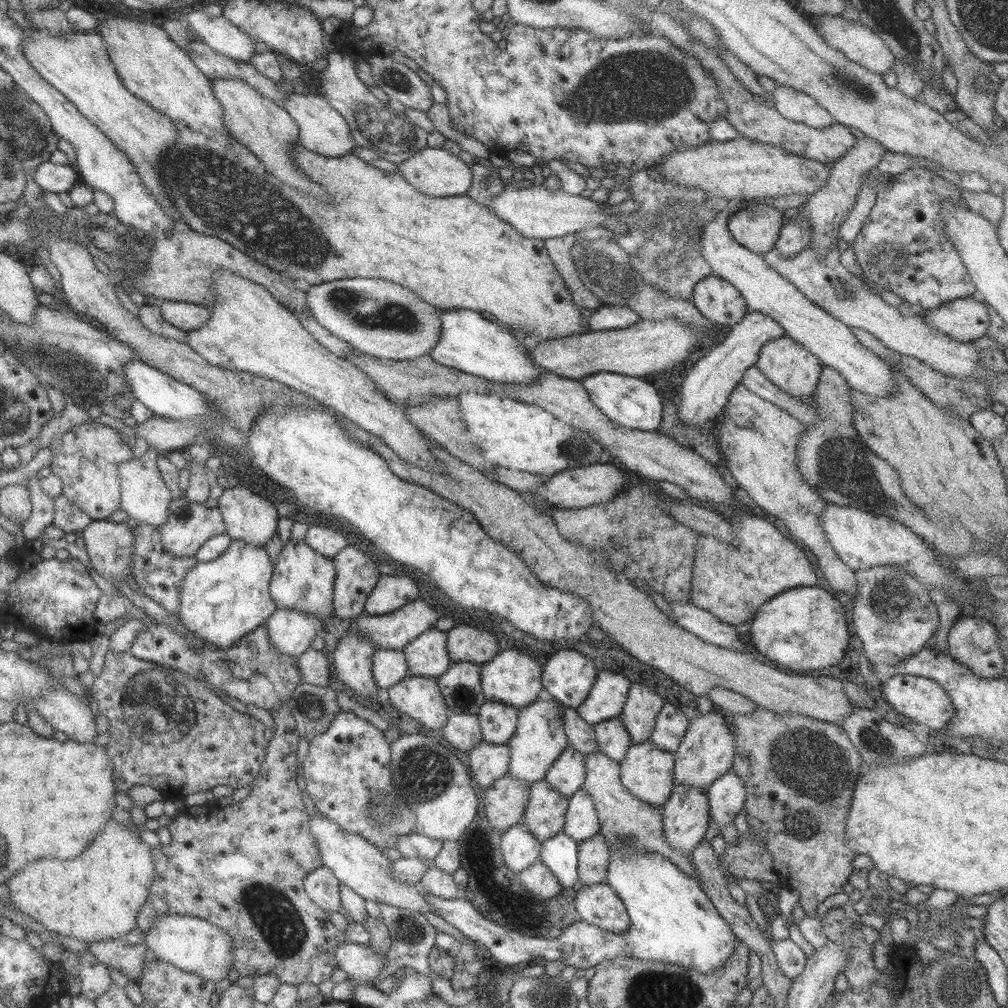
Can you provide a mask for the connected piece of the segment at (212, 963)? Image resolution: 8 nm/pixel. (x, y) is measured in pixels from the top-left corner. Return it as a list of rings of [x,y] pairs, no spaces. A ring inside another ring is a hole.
[[[158,916],[153,921],[153,928],[145,933],[145,944],[158,960],[175,965],[186,972],[195,972],[216,984],[228,978],[229,970],[234,968],[232,938],[210,922],[194,916]]]

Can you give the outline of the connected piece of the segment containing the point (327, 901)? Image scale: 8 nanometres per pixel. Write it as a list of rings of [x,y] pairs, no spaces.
[[[319,866],[310,871],[303,880],[304,891],[317,906],[324,911],[340,910],[342,900],[340,883],[327,866]]]

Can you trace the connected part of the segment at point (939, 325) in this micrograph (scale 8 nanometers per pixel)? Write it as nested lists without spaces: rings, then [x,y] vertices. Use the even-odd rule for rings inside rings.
[[[976,296],[956,299],[918,315],[932,329],[938,329],[952,339],[964,343],[982,338],[990,328],[988,307]]]

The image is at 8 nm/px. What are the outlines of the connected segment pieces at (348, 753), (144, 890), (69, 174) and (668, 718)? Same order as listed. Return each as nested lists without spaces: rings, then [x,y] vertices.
[[[341,710],[336,713],[324,733],[309,740],[308,754],[303,762],[306,792],[311,796],[315,808],[328,819],[332,819],[342,830],[364,837],[380,850],[394,848],[400,835],[412,833],[416,827],[416,814],[406,804],[392,779],[392,743],[386,740],[384,733],[384,730],[376,728],[357,714]]]
[[[108,820],[104,832],[74,860],[34,860],[5,883],[10,889],[12,906],[21,914],[35,918],[48,931],[73,937],[87,944],[102,940],[122,939],[137,927],[137,917],[146,904],[155,876],[152,848],[140,839],[134,825]]]
[[[42,162],[36,172],[34,181],[45,192],[56,193],[69,192],[80,181],[79,172],[74,165],[54,164],[54,162]]]
[[[665,702],[658,713],[649,740],[652,740],[658,748],[662,748],[666,752],[675,753],[682,738],[686,735],[689,724],[690,719],[681,710],[678,710],[674,704]]]

